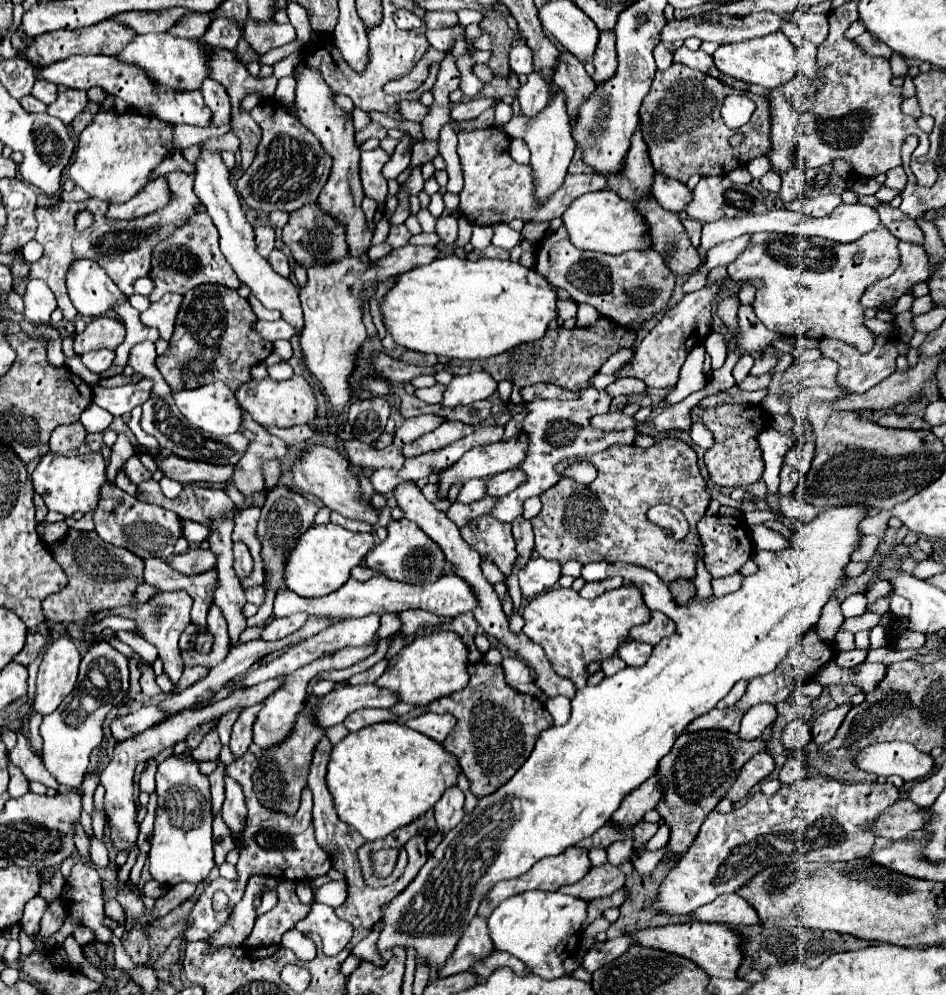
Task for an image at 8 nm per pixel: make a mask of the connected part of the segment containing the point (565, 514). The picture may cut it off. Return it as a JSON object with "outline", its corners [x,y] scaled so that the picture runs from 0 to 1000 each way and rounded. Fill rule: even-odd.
{"outline":[[[700,440],[691,444],[685,452],[679,452],[674,448],[645,448],[638,454],[626,456],[624,464],[632,470],[632,480],[615,488],[611,484],[605,484],[600,480],[594,480],[588,488],[581,492],[573,494],[573,515],[562,523],[562,531],[567,537],[567,553],[571,555],[573,561],[577,563],[588,563],[588,565],[600,565],[609,563],[613,567],[622,565],[666,565],[679,571],[685,571],[693,575],[704,587],[712,585],[717,581],[727,581],[732,583],[736,579],[736,547],[740,543],[736,535],[736,525],[744,519],[751,498],[746,496],[746,486],[740,478],[738,464],[736,464],[736,454],[725,448],[721,442],[712,440]],[[693,507],[708,507],[717,511],[727,527],[729,527],[729,537],[727,541],[715,545],[706,535],[698,533],[696,529],[687,527],[683,523],[683,513],[693,509]]]}

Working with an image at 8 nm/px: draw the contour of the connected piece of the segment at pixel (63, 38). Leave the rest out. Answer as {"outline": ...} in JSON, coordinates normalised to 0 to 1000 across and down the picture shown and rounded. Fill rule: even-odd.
{"outline":[[[110,20],[93,28],[82,28],[82,30],[66,30],[66,32],[49,32],[49,36],[38,36],[27,50],[21,52],[36,68],[44,68],[63,60],[70,60],[78,54],[112,54],[121,56],[125,54],[137,40],[142,38],[142,32],[137,32],[133,26],[123,24],[121,20]]]}

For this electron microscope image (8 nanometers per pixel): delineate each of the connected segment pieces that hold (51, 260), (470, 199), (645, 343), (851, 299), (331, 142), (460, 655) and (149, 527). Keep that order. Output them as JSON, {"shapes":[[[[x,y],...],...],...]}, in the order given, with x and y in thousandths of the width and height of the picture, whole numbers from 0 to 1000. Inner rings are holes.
{"shapes":[[[[186,171],[186,173],[175,175],[173,179],[180,189],[178,207],[173,207],[171,211],[165,211],[156,217],[142,219],[142,221],[112,221],[112,217],[110,217],[112,205],[108,201],[99,201],[99,199],[91,201],[91,203],[63,203],[59,213],[38,209],[40,231],[38,231],[36,241],[40,241],[47,247],[47,257],[40,263],[32,265],[32,277],[27,279],[27,285],[34,279],[47,281],[61,302],[61,310],[68,314],[68,322],[80,320],[80,310],[76,308],[72,293],[70,293],[70,269],[80,259],[101,261],[112,271],[112,275],[118,277],[121,285],[127,289],[129,295],[133,295],[133,297],[142,295],[140,285],[146,279],[156,277],[156,273],[159,273],[159,255],[163,251],[163,245],[171,243],[173,237],[178,237],[180,233],[184,233],[184,229],[195,225],[197,217],[205,215],[207,213],[205,207],[211,205],[209,197],[205,197],[205,175],[197,175],[197,173]],[[87,211],[97,213],[99,223],[95,229],[82,233],[78,229],[78,219]]],[[[526,129],[484,135],[484,159],[488,165],[488,177],[490,177],[490,191],[486,195],[486,211],[499,225],[541,223],[543,219],[552,219],[556,223],[592,219],[611,197],[619,193],[638,191],[643,187],[641,179],[630,173],[600,175],[594,189],[586,193],[581,201],[577,201],[575,209],[564,209],[560,167],[545,165],[537,155],[537,145],[539,145],[539,139],[531,135]]],[[[753,283],[751,287],[725,295],[721,299],[719,306],[715,306],[712,310],[708,310],[702,320],[689,330],[689,334],[672,348],[670,352],[670,362],[666,366],[662,366],[655,372],[655,378],[670,378],[683,384],[683,388],[691,388],[691,390],[712,390],[717,384],[717,374],[727,358],[727,354],[738,348],[744,346],[746,338],[751,336],[751,328],[753,328],[753,306],[759,297],[759,291],[765,287],[765,283]]],[[[934,227],[903,245],[882,245],[863,237],[803,233],[795,235],[793,247],[770,265],[770,275],[774,281],[789,281],[789,277],[808,281],[805,293],[799,293],[797,316],[812,332],[865,342],[886,340],[903,346],[909,354],[918,354],[924,348],[924,336],[911,326],[913,310],[907,302],[924,281],[937,279],[949,269],[949,243]]],[[[315,64],[311,68],[311,80],[313,80],[313,117],[315,121],[340,143],[342,151],[351,155],[353,167],[349,173],[349,179],[336,199],[336,205],[347,213],[349,217],[357,219],[357,223],[366,225],[368,231],[368,247],[370,247],[370,257],[381,257],[381,253],[387,253],[393,241],[393,233],[387,227],[385,213],[381,209],[381,203],[385,199],[383,185],[378,181],[378,157],[381,149],[374,145],[374,127],[372,127],[372,117],[359,111],[353,105],[353,92],[345,86],[340,74],[334,68],[328,68],[323,64]]],[[[457,635],[438,641],[425,655],[421,655],[408,675],[397,683],[400,691],[408,691],[421,699],[423,706],[438,710],[452,710],[455,706],[484,695],[495,687],[495,653],[480,635]]],[[[112,482],[106,490],[106,501],[99,511],[99,529],[110,545],[123,551],[133,551],[148,561],[167,559],[171,563],[178,563],[184,557],[184,547],[192,537],[192,527],[188,519],[182,519],[182,515],[165,507],[154,507],[144,498],[137,498],[135,494],[121,488],[116,482]]]]}

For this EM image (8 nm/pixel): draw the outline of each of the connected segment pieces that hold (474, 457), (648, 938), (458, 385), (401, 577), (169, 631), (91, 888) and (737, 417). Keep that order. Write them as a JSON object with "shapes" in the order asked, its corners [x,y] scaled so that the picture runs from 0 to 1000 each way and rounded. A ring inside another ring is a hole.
{"shapes":[[[[548,434],[539,444],[503,448],[467,474],[463,482],[463,501],[471,503],[476,490],[482,486],[541,472],[552,464],[552,458],[556,458],[556,438],[552,438],[552,434]]],[[[729,927],[729,929],[706,929],[698,933],[683,933],[668,937],[666,943],[670,949],[677,949],[681,953],[696,953],[700,957],[710,957],[717,961],[723,961],[738,969],[748,981],[757,983],[778,983],[780,975],[780,949],[776,949],[776,937],[770,931],[763,929],[746,929],[746,927]]],[[[499,374],[493,378],[482,378],[467,400],[467,406],[474,410],[482,410],[482,408],[495,408],[499,404],[505,402],[514,402],[516,398],[520,398],[524,392],[524,384],[520,378],[516,378],[516,374]]],[[[427,521],[427,523],[414,523],[410,527],[410,541],[404,547],[400,547],[395,553],[391,553],[385,565],[389,571],[397,573],[400,577],[412,583],[431,585],[431,587],[450,587],[467,581],[471,559],[455,539],[450,539],[438,525]]],[[[171,595],[163,599],[163,603],[156,603],[154,607],[150,607],[150,611],[142,611],[142,615],[133,615],[133,611],[125,611],[125,619],[142,621],[146,625],[146,631],[150,631],[152,641],[159,647],[163,647],[167,653],[167,659],[173,667],[173,677],[186,687],[195,673],[188,641],[201,627],[201,599],[197,599],[197,595]]],[[[80,866],[70,888],[76,892],[76,898],[70,907],[72,919],[82,923],[87,931],[93,931],[99,937],[101,947],[118,945],[118,937],[108,929],[110,925],[110,905],[108,890],[99,870]]],[[[761,406],[755,410],[734,408],[729,412],[729,418],[734,424],[742,424],[755,438],[755,448],[744,456],[744,466],[755,486],[782,490],[797,486],[805,480],[808,462],[799,438],[814,428],[814,418],[808,412],[797,412],[789,406]]]]}

